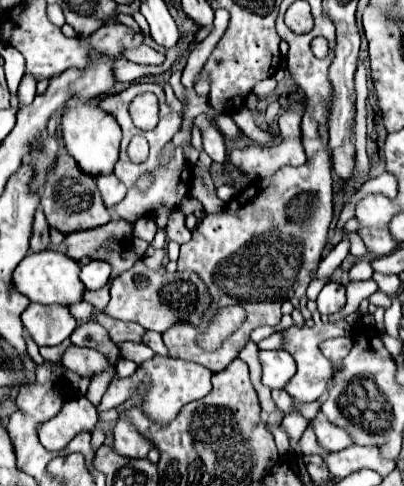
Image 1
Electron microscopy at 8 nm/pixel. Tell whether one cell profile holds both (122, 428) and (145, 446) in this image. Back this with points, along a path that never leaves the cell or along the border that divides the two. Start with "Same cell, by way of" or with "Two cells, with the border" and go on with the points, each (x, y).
Same cell, by way of (133, 438)

